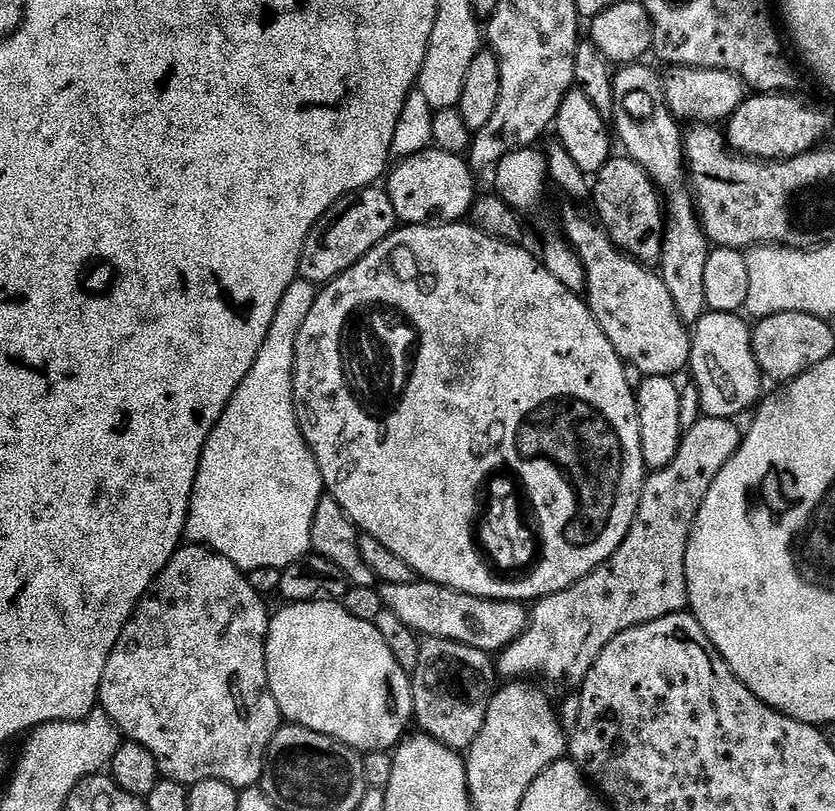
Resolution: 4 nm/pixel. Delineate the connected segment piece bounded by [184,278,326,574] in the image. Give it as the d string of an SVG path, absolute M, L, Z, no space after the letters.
M298 278L286 290L286 294L282 294L278 314L274 314L270 334L266 334L266 342L262 342L262 350L258 350L258 358L254 358L250 374L246 374L238 390L234 390L200 455L184 536L193 544L222 554L245 574L260 567L288 570L296 561L309 555L314 514L321 496L326 492L320 467L316 465L316 456L300 433L300 423L296 421L296 402L292 398L296 335L302 322L306 322L306 314L310 314L310 306L314 306L317 291L317 285L312 281Z

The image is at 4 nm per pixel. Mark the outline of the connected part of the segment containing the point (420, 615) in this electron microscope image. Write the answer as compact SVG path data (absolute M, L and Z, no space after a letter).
M415 582L413 584L381 583L378 591L387 611L398 614L406 626L421 637L433 636L439 640L453 640L489 654L499 653L513 644L528 625L529 609L523 603L511 600L484 600L467 596L443 584Z

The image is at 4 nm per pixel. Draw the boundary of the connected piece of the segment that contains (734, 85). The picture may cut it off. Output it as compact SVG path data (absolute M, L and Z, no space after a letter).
M668 66L663 70L665 71L662 72L664 97L677 121L689 120L687 123L692 126L697 124L720 126L736 113L738 106L742 106L746 99L744 80L733 72L717 68L683 66Z

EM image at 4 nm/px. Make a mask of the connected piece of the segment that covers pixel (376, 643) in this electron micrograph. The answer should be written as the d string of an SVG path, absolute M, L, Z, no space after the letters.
M305 600L284 607L288 608L269 619L268 640L264 644L268 689L278 702L281 717L361 753L395 749L405 739L408 723L411 725L414 720L412 682L409 673L390 654L390 646L382 642L375 623L354 617L336 600Z

